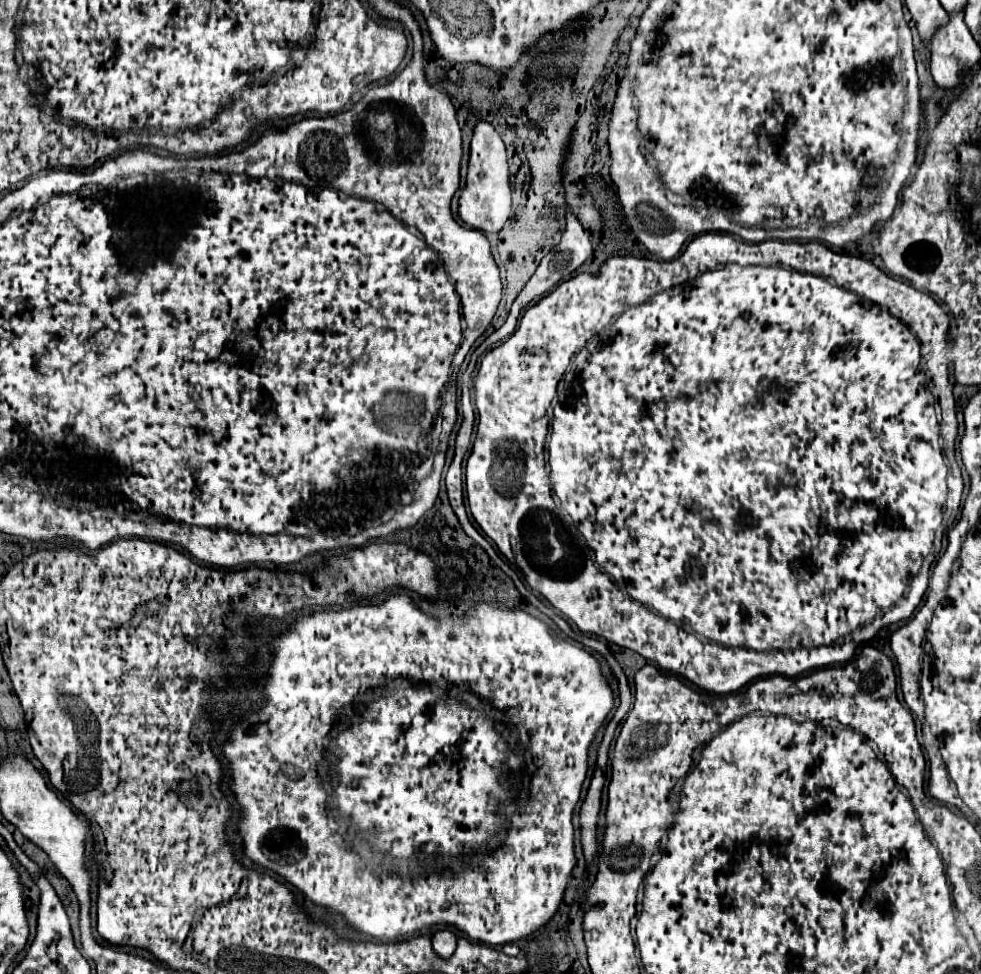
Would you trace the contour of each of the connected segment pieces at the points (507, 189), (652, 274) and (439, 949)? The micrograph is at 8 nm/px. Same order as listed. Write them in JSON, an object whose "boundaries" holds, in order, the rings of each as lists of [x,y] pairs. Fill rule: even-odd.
{"boundaries":[[[[479,122],[473,130],[465,188],[459,198],[459,218],[471,228],[487,234],[487,232],[499,232],[507,222],[509,214],[511,214],[511,186],[509,186],[505,144],[491,124]]],[[[701,234],[701,236],[697,236],[697,238],[693,238],[693,240],[691,240],[691,242],[689,242],[689,244],[687,244],[687,248],[685,248],[685,250],[683,250],[683,252],[681,252],[681,258],[675,258],[675,260],[671,260],[671,262],[657,262],[657,260],[653,260],[653,259],[647,259],[647,258],[637,258],[637,257],[634,257],[634,256],[630,256],[630,255],[626,255],[626,256],[620,256],[620,255],[616,255],[616,256],[612,256],[612,257],[610,257],[610,258],[609,258],[609,260],[607,260],[607,262],[605,262],[605,264],[603,264],[603,266],[601,266],[601,270],[599,270],[599,274],[597,274],[597,276],[591,276],[591,274],[577,274],[577,276],[573,276],[573,278],[571,278],[571,280],[565,280],[565,282],[563,282],[563,284],[559,284],[559,286],[557,286],[557,288],[555,288],[555,290],[553,290],[553,292],[551,292],[551,294],[547,294],[547,296],[543,296],[543,298],[541,298],[541,300],[539,300],[539,302],[537,302],[537,304],[535,304],[535,306],[531,306],[531,308],[529,308],[529,310],[527,310],[527,312],[525,312],[525,314],[523,314],[523,318],[521,318],[521,322],[519,322],[519,328],[517,328],[517,330],[515,330],[515,332],[513,332],[513,336],[511,336],[511,338],[509,338],[509,340],[507,340],[507,342],[503,342],[503,344],[501,344],[501,346],[497,346],[497,348],[493,348],[493,350],[491,350],[491,352],[489,352],[489,354],[485,354],[485,356],[483,356],[483,360],[481,360],[481,366],[479,366],[479,372],[477,372],[477,376],[475,376],[475,380],[473,380],[473,388],[475,388],[475,406],[477,406],[477,412],[479,412],[479,426],[477,426],[477,438],[475,438],[475,442],[473,442],[473,450],[471,450],[471,454],[469,454],[469,458],[467,458],[467,466],[465,466],[465,476],[467,476],[467,480],[465,480],[465,484],[467,484],[467,498],[469,498],[469,510],[471,510],[471,514],[473,514],[473,518],[475,518],[475,522],[477,522],[477,524],[479,524],[479,528],[481,528],[481,530],[483,530],[483,532],[485,532],[485,534],[487,534],[487,536],[489,536],[489,538],[491,538],[491,540],[493,540],[493,542],[495,542],[495,544],[497,544],[497,548],[499,548],[499,550],[501,550],[501,554],[503,554],[503,556],[505,556],[505,558],[507,558],[507,560],[509,560],[509,562],[511,562],[511,564],[515,564],[515,566],[517,566],[517,568],[519,568],[519,570],[521,570],[521,572],[523,572],[523,576],[525,576],[525,580],[527,580],[527,584],[529,584],[529,586],[531,586],[531,588],[533,588],[533,590],[537,590],[537,592],[539,592],[539,594],[543,594],[543,596],[545,596],[545,598],[547,598],[547,600],[549,600],[549,602],[551,602],[551,606],[553,606],[553,608],[557,608],[557,611],[558,611],[558,612],[559,612],[559,613],[560,613],[560,614],[561,614],[561,615],[562,615],[562,616],[564,616],[564,617],[565,617],[565,618],[567,618],[567,619],[568,619],[568,618],[571,618],[571,621],[572,621],[572,622],[575,622],[575,624],[577,624],[577,628],[579,628],[579,630],[581,630],[581,632],[585,632],[585,634],[595,634],[595,636],[599,636],[599,638],[605,638],[605,640],[607,640],[607,642],[611,642],[611,644],[617,644],[617,646],[623,646],[623,648],[629,648],[629,650],[633,650],[633,652],[637,652],[637,654],[641,654],[641,656],[643,656],[643,658],[647,658],[647,660],[651,660],[651,662],[655,662],[655,664],[657,664],[657,666],[659,666],[659,668],[661,668],[661,670],[665,670],[665,672],[671,672],[671,674],[679,674],[679,676],[683,676],[683,678],[685,678],[685,680],[689,680],[689,682],[693,682],[693,684],[695,684],[695,686],[697,686],[697,688],[701,688],[701,690],[709,690],[709,692],[715,692],[715,694],[729,694],[729,692],[737,692],[737,690],[741,690],[741,688],[743,688],[743,686],[747,686],[747,684],[749,684],[749,682],[753,682],[753,680],[757,680],[757,678],[765,678],[765,676],[775,676],[775,674],[779,674],[779,676],[787,676],[787,678],[797,678],[797,676],[801,676],[801,674],[805,674],[805,672],[809,672],[809,670],[819,670],[819,668],[825,668],[825,666],[831,666],[831,664],[841,664],[841,662],[849,662],[849,660],[851,660],[851,658],[853,658],[853,656],[855,656],[855,654],[857,654],[857,652],[859,652],[859,648],[861,648],[861,646],[863,646],[863,644],[865,644],[865,642],[869,642],[869,640],[871,640],[871,638],[873,638],[873,636],[875,636],[875,634],[877,634],[877,632],[879,632],[879,630],[881,630],[881,628],[883,628],[883,626],[887,626],[887,624],[893,624],[893,622],[899,622],[899,620],[905,620],[905,618],[909,618],[909,616],[911,616],[911,614],[913,614],[913,610],[915,610],[915,608],[917,608],[917,606],[919,606],[919,602],[921,602],[921,598],[923,598],[923,594],[925,594],[925,590],[927,590],[927,570],[929,570],[929,566],[931,566],[931,562],[933,562],[933,556],[937,556],[937,554],[939,554],[939,552],[933,552],[933,538],[935,538],[935,530],[937,530],[937,528],[939,528],[939,524],[941,524],[941,520],[943,520],[943,506],[945,506],[945,512],[944,512],[944,518],[945,518],[945,519],[944,519],[944,521],[943,521],[943,524],[941,524],[941,528],[939,528],[939,530],[937,530],[937,532],[941,532],[941,534],[945,534],[945,530],[947,530],[947,525],[948,525],[948,526],[950,526],[950,525],[951,525],[951,524],[952,524],[952,523],[953,523],[953,522],[954,522],[954,520],[955,520],[955,518],[956,518],[956,515],[957,515],[957,513],[958,513],[958,511],[959,511],[959,509],[960,509],[960,503],[961,503],[961,499],[962,499],[962,494],[963,494],[963,490],[964,490],[964,483],[963,483],[963,478],[962,478],[962,473],[961,473],[961,469],[960,469],[960,467],[959,467],[959,465],[958,465],[958,463],[957,463],[957,462],[956,462],[956,460],[955,460],[955,459],[956,459],[956,458],[955,458],[955,439],[956,439],[956,438],[957,438],[957,428],[959,428],[959,424],[957,424],[957,417],[956,417],[956,400],[955,400],[955,398],[954,398],[954,396],[953,396],[953,392],[952,392],[952,389],[953,389],[953,386],[952,386],[952,384],[951,384],[951,383],[950,383],[950,381],[949,381],[949,370],[948,370],[948,364],[949,364],[949,360],[947,360],[947,334],[949,334],[949,316],[947,316],[947,314],[945,314],[945,310],[943,310],[943,308],[941,308],[941,306],[939,306],[939,304],[937,304],[937,302],[935,302],[935,300],[933,300],[933,298],[931,298],[931,296],[929,296],[929,294],[925,294],[925,292],[919,292],[919,290],[915,290],[915,288],[913,288],[913,286],[909,286],[909,284],[905,284],[905,282],[897,282],[897,280],[893,280],[893,278],[891,278],[891,276],[887,276],[887,274],[885,274],[885,272],[881,272],[881,270],[879,270],[879,268],[877,268],[877,266],[875,266],[875,264],[871,264],[871,262],[865,262],[865,260],[861,260],[861,258],[855,258],[855,256],[847,256],[847,254],[837,254],[837,252],[833,252],[833,250],[830,250],[830,249],[829,249],[829,248],[827,248],[827,246],[824,246],[824,245],[823,245],[823,244],[822,244],[822,243],[820,243],[820,242],[817,242],[817,241],[811,241],[811,242],[805,242],[805,243],[801,243],[801,242],[779,242],[779,240],[769,240],[769,242],[761,242],[761,244],[749,244],[749,242],[743,242],[743,240],[735,240],[735,238],[733,238],[733,236],[727,236],[727,234]],[[741,328],[745,328],[745,332],[749,332],[749,340],[733,340],[733,338],[735,338],[735,330],[741,330]],[[556,396],[557,396],[557,404],[555,404],[555,408],[553,408],[553,422],[551,422],[551,438],[549,438],[549,466],[551,466],[551,484],[553,484],[553,488],[555,488],[555,492],[557,492],[557,496],[559,496],[559,500],[561,500],[561,504],[563,504],[563,508],[565,508],[565,510],[567,510],[567,512],[569,512],[569,516],[571,516],[571,518],[573,518],[573,522],[575,522],[575,526],[577,526],[577,530],[579,530],[579,532],[581,532],[581,534],[583,534],[583,536],[585,536],[585,540],[587,540],[587,544],[589,544],[589,546],[591,546],[591,550],[593,550],[593,552],[595,552],[595,558],[597,558],[597,562],[599,562],[599,564],[601,564],[601,568],[603,568],[603,572],[605,572],[605,574],[603,574],[603,572],[601,572],[601,570],[599,570],[599,568],[597,568],[597,566],[595,566],[595,560],[593,560],[593,556],[591,556],[591,550],[589,550],[589,546],[587,546],[587,544],[579,544],[579,540],[577,540],[577,536],[575,536],[575,528],[573,528],[573,522],[569,522],[569,516],[567,516],[567,514],[565,514],[565,512],[563,512],[563,510],[561,510],[561,508],[559,508],[559,506],[555,506],[555,502],[553,502],[553,498],[551,498],[551,484],[549,484],[549,470],[548,470],[548,467],[547,467],[547,463],[546,463],[546,461],[545,461],[545,456],[543,456],[543,452],[545,452],[545,442],[546,442],[546,438],[547,438],[547,435],[548,435],[548,432],[549,432],[549,418],[548,418],[548,417],[547,417],[547,410],[548,410],[548,408],[549,408],[549,407],[550,407],[550,406],[551,406],[551,404],[552,404],[552,402],[553,402],[553,401],[554,401],[554,399],[555,399],[555,398],[556,398]],[[935,402],[939,402],[939,406],[941,406],[941,422],[940,422],[940,430],[941,430],[941,444],[939,444],[939,422],[937,422],[937,416],[935,416],[935,408],[933,408],[933,404],[935,404]],[[943,450],[944,450],[944,454],[945,454],[945,457],[946,457],[946,459],[947,459],[947,460],[950,460],[950,461],[951,461],[951,462],[949,462],[949,463],[950,463],[950,464],[949,464],[949,466],[948,466],[948,468],[949,468],[949,469],[948,469],[948,475],[950,475],[950,476],[949,476],[949,477],[948,477],[948,487],[949,487],[949,494],[947,494],[947,480],[945,480],[945,478],[947,478],[947,464],[945,464],[945,458],[943,458]]],[[[439,930],[433,934],[433,952],[439,958],[451,958],[457,946],[457,936],[451,930]]]]}

